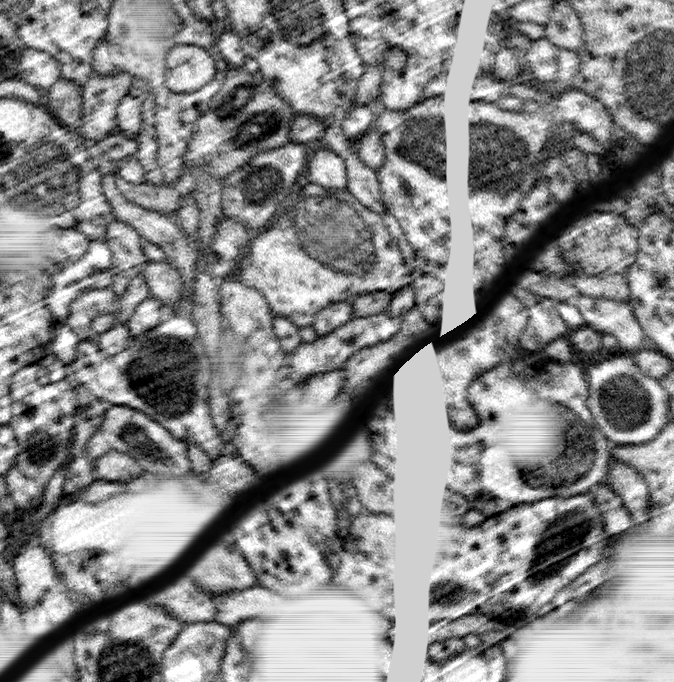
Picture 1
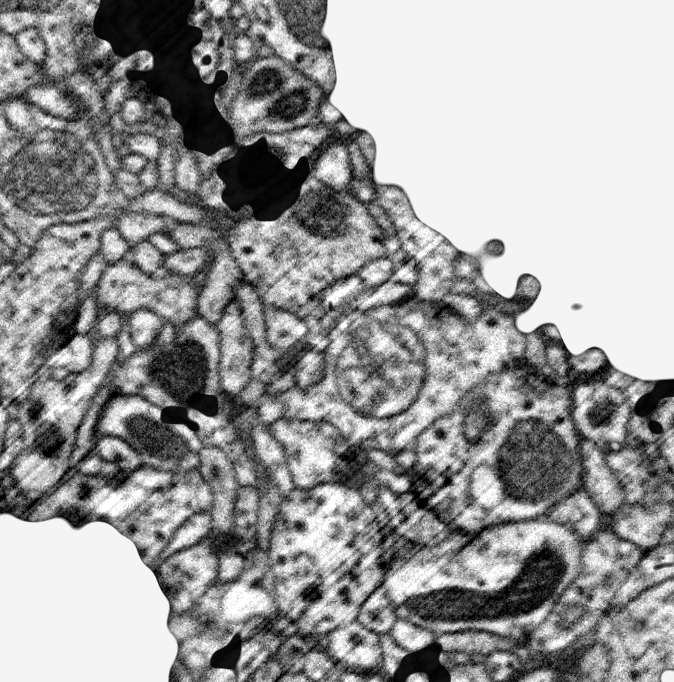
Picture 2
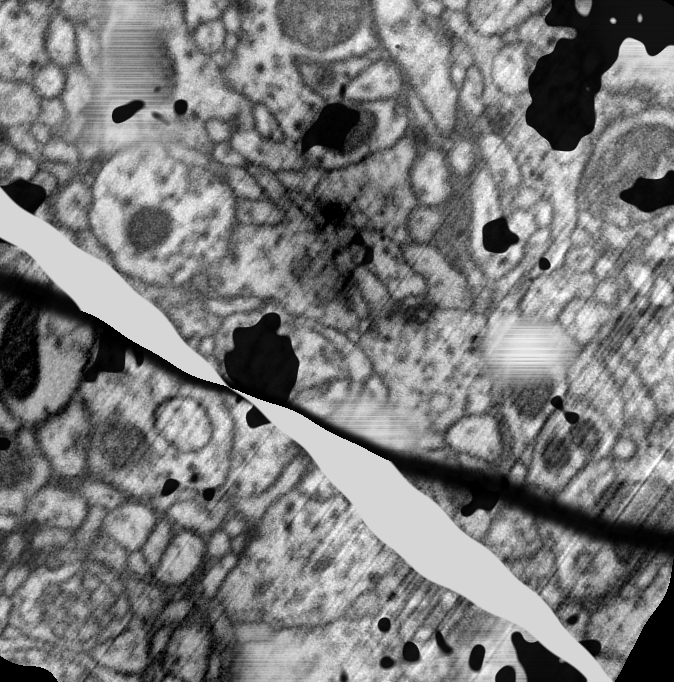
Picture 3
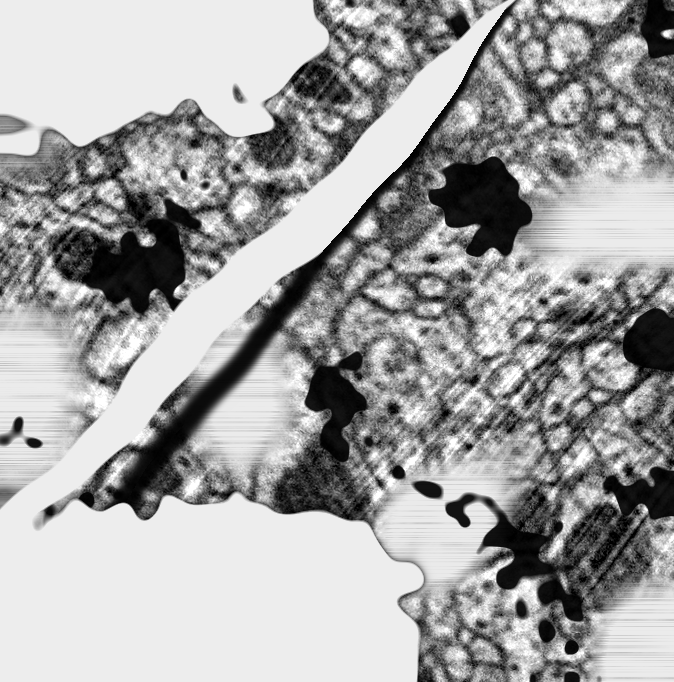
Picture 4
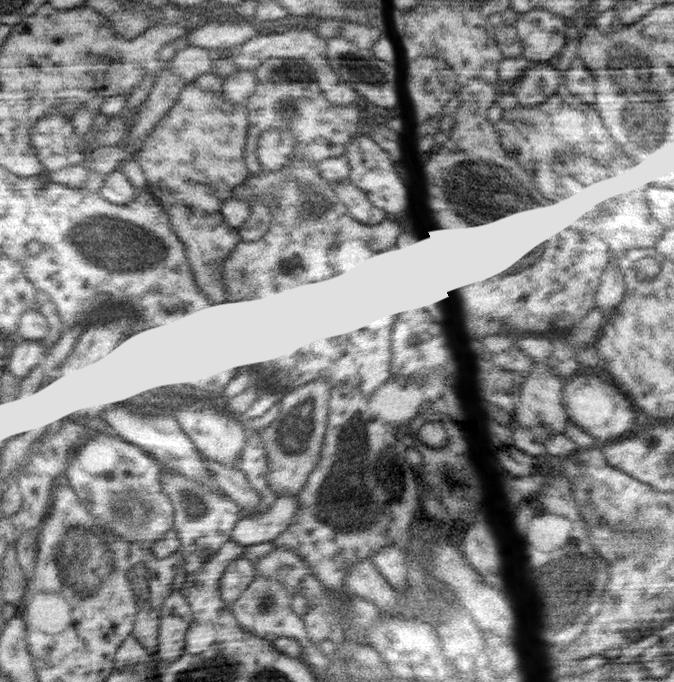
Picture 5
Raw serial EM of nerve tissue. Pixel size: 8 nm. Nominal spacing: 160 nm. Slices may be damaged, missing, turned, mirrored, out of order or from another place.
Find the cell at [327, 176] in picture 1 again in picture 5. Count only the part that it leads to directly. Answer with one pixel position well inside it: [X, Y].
[372, 170]

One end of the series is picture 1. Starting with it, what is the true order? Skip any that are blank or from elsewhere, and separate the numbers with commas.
1, 2, 3, 4, 5

